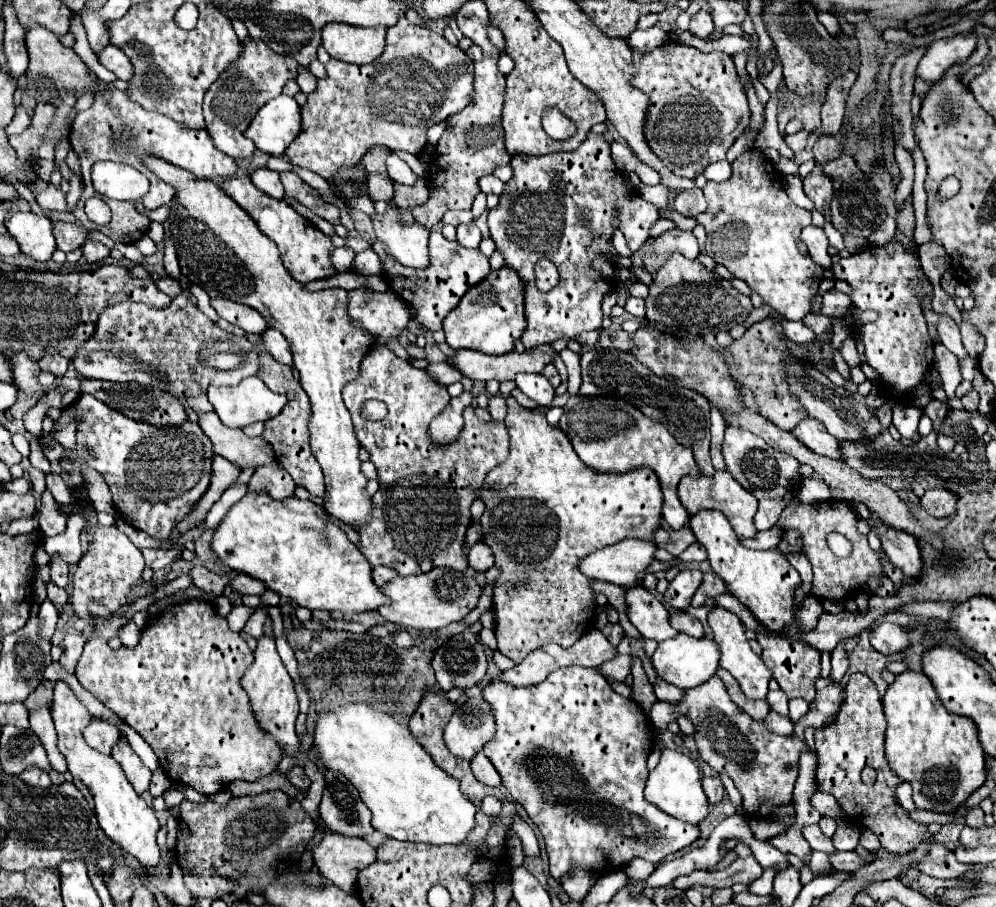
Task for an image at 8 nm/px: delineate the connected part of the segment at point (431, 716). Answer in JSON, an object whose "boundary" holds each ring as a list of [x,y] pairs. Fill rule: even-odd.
{"boundary":[[[424,692],[424,696],[422,696],[418,708],[416,708],[416,712],[414,712],[412,718],[410,718],[410,732],[412,732],[412,736],[414,736],[414,738],[416,738],[416,740],[426,748],[426,752],[434,758],[434,762],[436,762],[442,770],[446,770],[450,776],[454,776],[454,778],[460,782],[462,792],[464,792],[464,794],[466,794],[466,796],[468,796],[476,806],[482,804],[484,796],[496,796],[496,798],[502,802],[502,812],[498,814],[498,820],[510,828],[512,816],[516,814],[514,804],[504,796],[504,792],[502,792],[500,788],[490,788],[490,786],[486,786],[486,784],[480,784],[480,782],[474,778],[472,770],[470,770],[470,762],[468,762],[468,760],[460,760],[460,758],[456,758],[454,754],[450,754],[450,750],[448,750],[446,744],[444,744],[442,732],[444,732],[444,726],[450,722],[450,716],[454,714],[454,710],[456,710],[456,704],[450,702],[444,694]]]}

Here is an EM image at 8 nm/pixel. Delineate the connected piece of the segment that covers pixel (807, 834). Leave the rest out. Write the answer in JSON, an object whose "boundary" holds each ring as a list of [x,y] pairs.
{"boundary":[[[818,824],[802,828],[802,834],[804,834],[804,838],[808,840],[808,844],[810,844],[812,850],[822,850],[822,852],[826,852],[826,854],[834,854],[834,852],[836,852],[836,848],[832,846],[832,840],[822,834],[822,830],[818,828]]]}

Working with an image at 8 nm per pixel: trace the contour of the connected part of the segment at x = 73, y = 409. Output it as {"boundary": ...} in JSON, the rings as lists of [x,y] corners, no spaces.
{"boundary":[[[90,394],[78,396],[68,410],[66,422],[72,422],[76,414],[84,418],[76,432],[76,450],[54,452],[54,438],[50,434],[46,446],[48,460],[56,462],[66,456],[78,466],[84,462],[100,472],[110,486],[118,514],[124,522],[154,538],[166,540],[172,528],[192,512],[194,504],[208,490],[214,456],[208,436],[194,422],[186,422],[176,428],[156,428],[130,420]]]}

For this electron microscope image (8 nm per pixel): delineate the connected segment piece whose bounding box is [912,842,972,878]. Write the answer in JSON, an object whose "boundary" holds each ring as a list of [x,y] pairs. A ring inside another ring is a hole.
{"boundary":[[[930,842],[928,854],[920,862],[912,864],[912,868],[916,868],[922,874],[928,874],[932,878],[958,878],[964,872],[968,872],[972,868],[972,864],[958,862],[952,850],[948,850],[942,844]]]}

